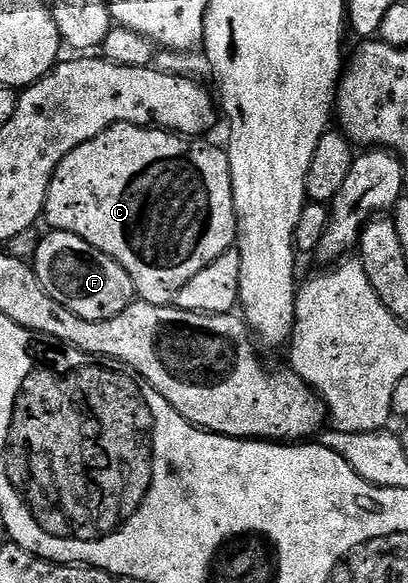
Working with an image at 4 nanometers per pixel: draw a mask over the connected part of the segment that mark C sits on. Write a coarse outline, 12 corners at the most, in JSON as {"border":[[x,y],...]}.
{"border":[[111,125],[42,217],[178,291],[238,241],[227,152]]}

